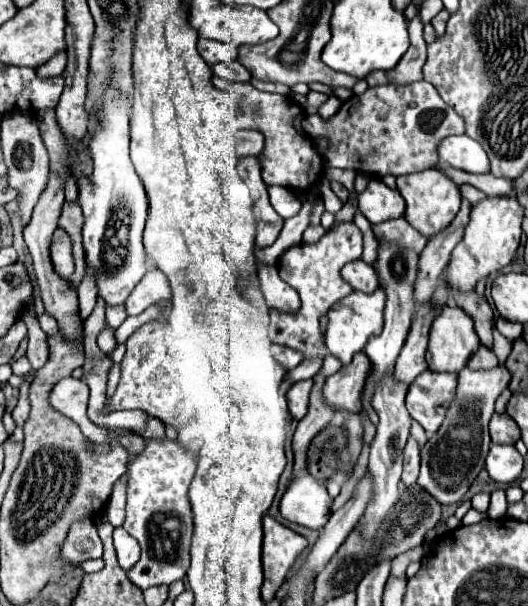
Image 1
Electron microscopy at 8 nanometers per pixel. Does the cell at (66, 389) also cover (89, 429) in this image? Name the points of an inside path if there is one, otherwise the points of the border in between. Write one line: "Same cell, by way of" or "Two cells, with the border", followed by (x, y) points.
Same cell, by way of (75, 409)

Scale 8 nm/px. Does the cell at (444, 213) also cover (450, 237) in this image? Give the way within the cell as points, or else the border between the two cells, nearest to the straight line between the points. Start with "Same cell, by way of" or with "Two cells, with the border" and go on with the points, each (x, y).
Two cells, with the border (428, 239), (437, 235), (452, 223), (460, 210), (461, 198)

